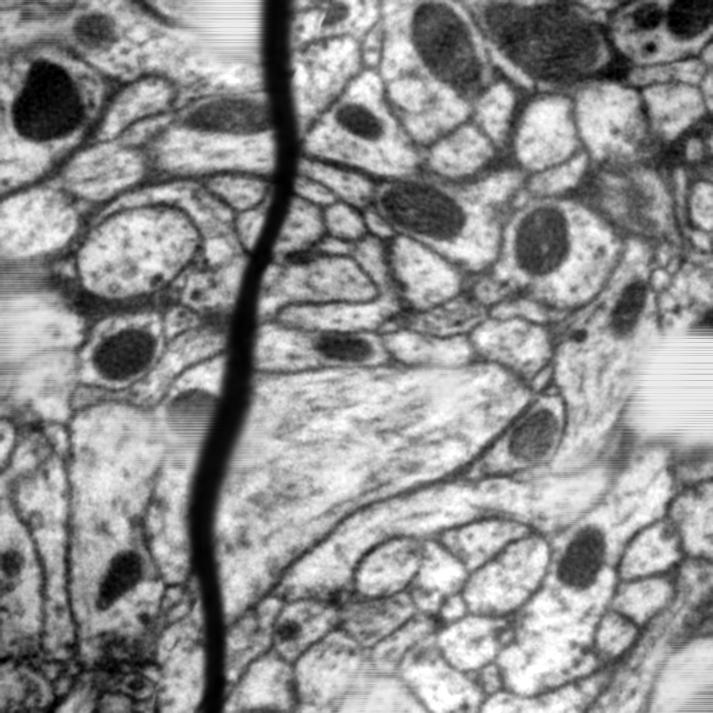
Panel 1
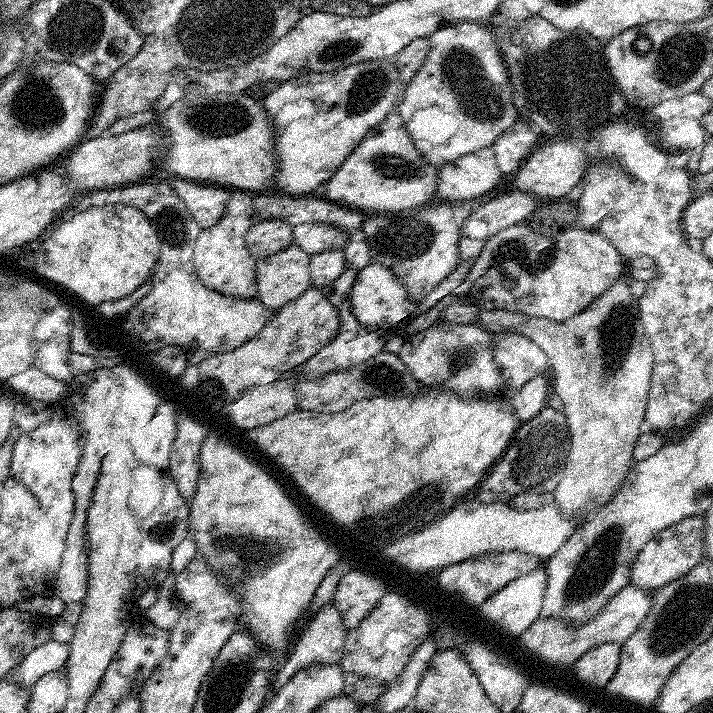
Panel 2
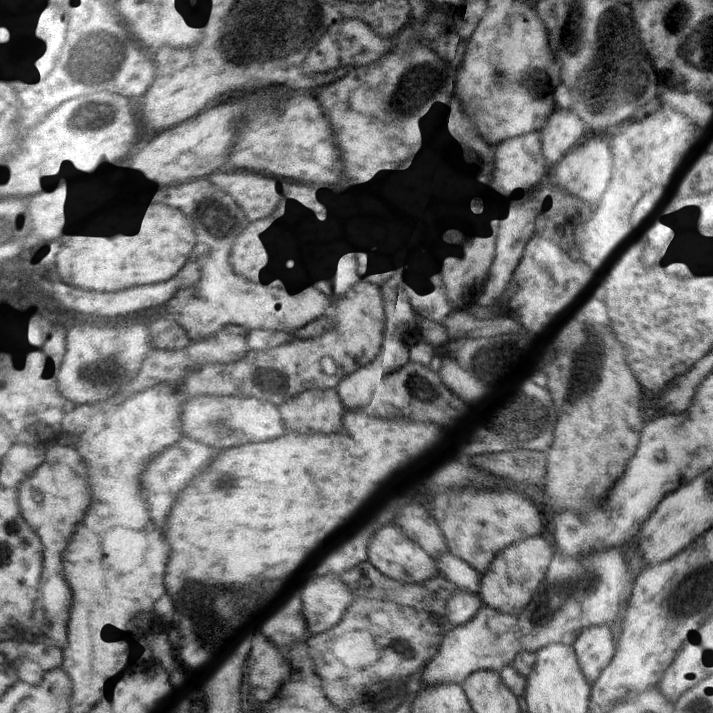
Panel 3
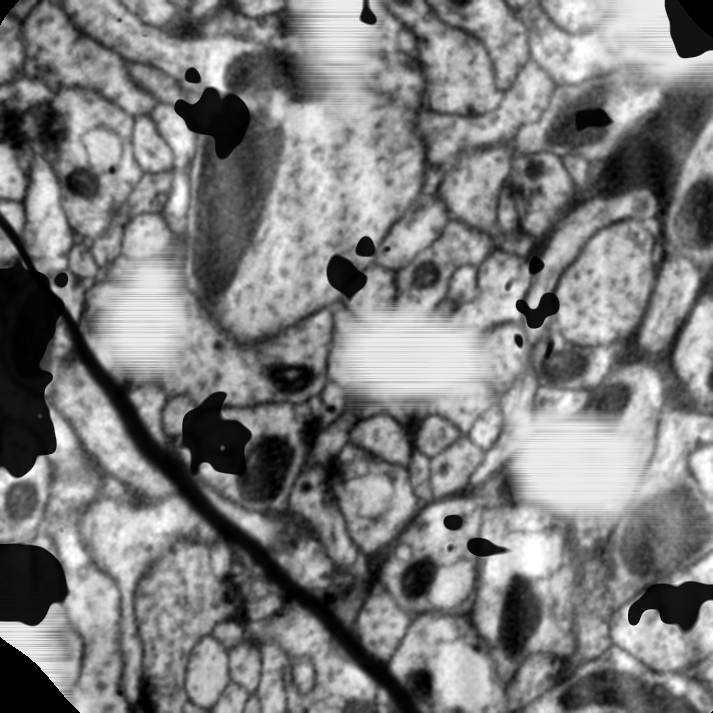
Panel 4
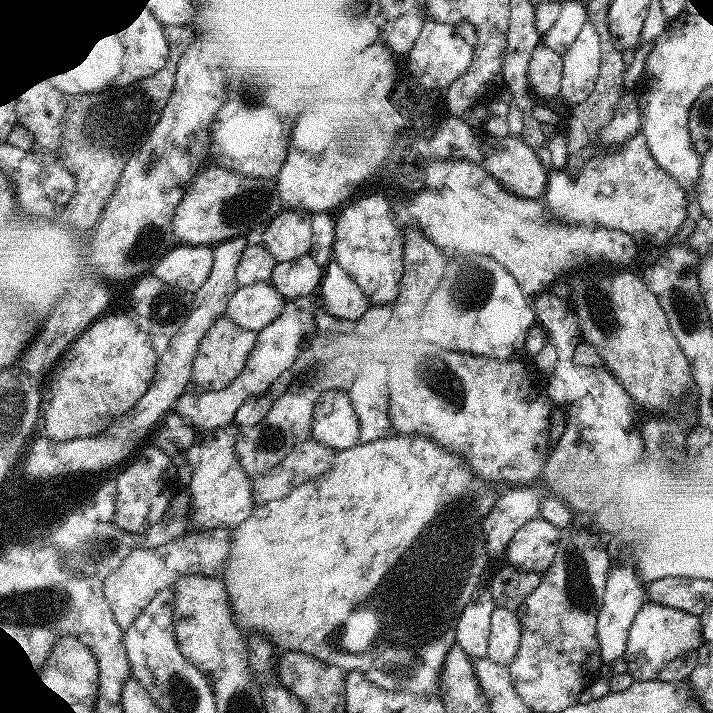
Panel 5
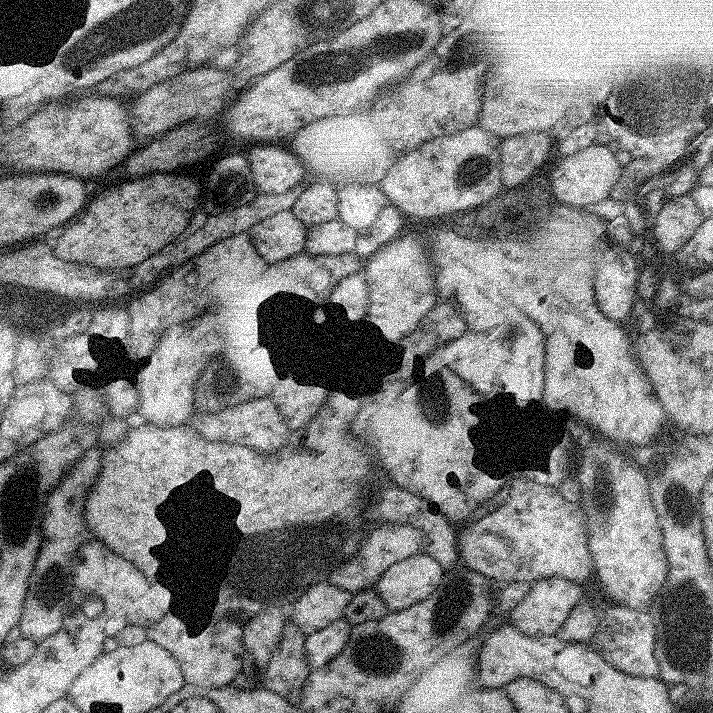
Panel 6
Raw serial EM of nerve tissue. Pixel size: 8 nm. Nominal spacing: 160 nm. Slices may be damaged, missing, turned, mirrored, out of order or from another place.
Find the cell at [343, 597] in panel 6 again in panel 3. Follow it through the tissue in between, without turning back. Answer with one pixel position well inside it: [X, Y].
[286, 626]

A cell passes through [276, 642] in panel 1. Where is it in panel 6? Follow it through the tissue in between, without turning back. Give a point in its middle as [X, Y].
[323, 647]

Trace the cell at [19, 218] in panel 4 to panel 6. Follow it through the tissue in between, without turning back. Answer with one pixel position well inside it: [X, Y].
[540, 707]

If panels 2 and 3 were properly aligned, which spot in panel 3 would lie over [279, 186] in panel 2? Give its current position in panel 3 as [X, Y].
[318, 180]

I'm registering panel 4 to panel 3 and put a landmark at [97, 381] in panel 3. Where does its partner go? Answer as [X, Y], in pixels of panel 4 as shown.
[526, 171]

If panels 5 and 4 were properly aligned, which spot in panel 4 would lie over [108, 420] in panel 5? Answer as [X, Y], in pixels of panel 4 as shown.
[591, 252]

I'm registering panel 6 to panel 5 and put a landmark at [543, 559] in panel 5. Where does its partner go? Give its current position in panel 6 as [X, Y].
[413, 595]

